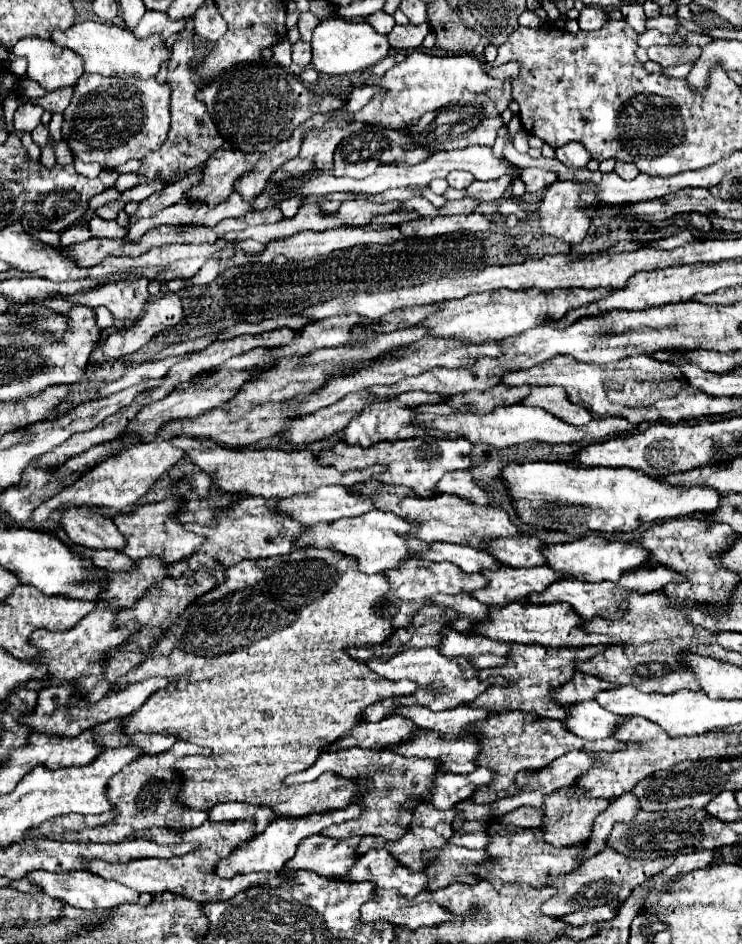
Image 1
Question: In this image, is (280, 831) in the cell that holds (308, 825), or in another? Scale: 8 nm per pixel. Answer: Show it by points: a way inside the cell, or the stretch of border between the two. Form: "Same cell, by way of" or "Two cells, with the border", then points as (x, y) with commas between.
Same cell, by way of (293, 838)

